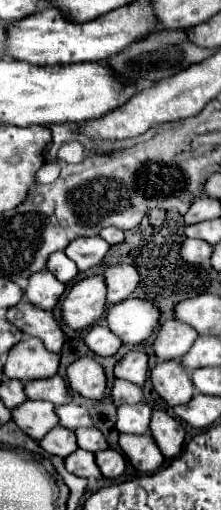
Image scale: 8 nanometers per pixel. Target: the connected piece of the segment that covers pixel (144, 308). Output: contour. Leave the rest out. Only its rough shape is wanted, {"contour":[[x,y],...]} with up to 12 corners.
{"contour":[[142,299],[112,305],[104,325],[122,343],[144,343],[160,309]]}

